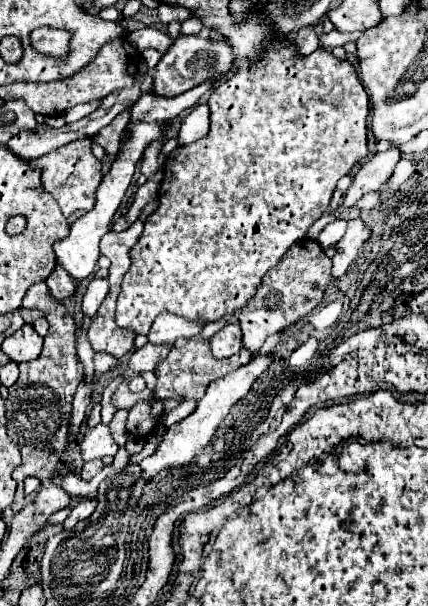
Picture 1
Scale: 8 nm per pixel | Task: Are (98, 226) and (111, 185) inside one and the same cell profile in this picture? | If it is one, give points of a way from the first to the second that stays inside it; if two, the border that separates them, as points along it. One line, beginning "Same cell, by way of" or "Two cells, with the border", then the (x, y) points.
Same cell, by way of (108, 206)

